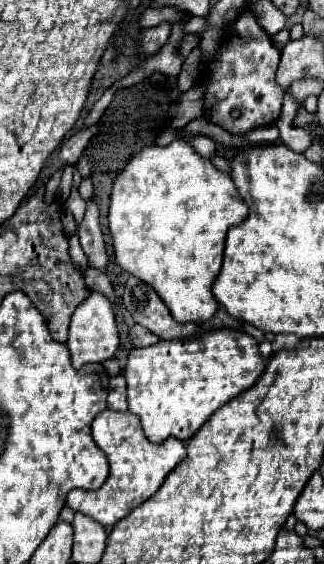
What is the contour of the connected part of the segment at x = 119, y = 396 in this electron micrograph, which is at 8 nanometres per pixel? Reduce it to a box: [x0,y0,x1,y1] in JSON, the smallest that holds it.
[107,374,127,412]

